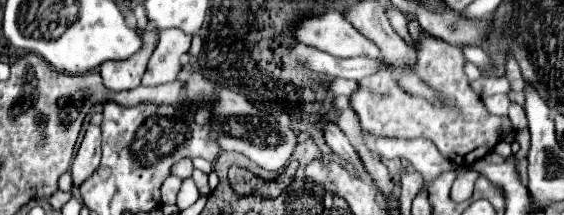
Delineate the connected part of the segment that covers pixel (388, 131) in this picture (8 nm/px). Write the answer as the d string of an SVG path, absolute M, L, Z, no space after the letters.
M416 21L408 23L410 33L414 39L420 41L418 55L418 73L420 77L440 91L446 97L452 97L456 101L456 109L446 107L432 107L428 101L424 101L418 95L410 95L404 89L398 87L394 81L390 67L384 65L384 69L364 81L360 81L360 91L354 95L352 107L358 113L362 127L372 137L404 137L404 139L416 139L426 137L430 139L438 151L456 165L470 165L478 159L482 159L500 139L500 125L510 125L508 117L496 117L486 111L478 95L470 89L468 77L464 73L464 55L458 47L452 47L444 43L442 39L426 35Z

